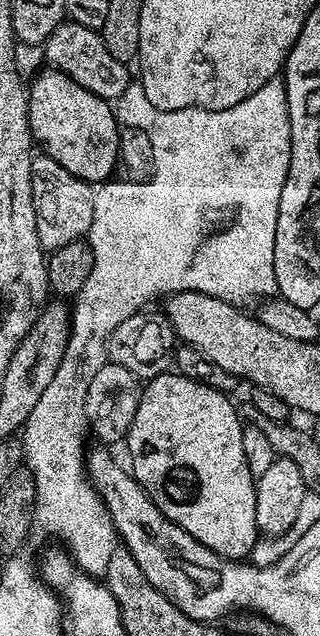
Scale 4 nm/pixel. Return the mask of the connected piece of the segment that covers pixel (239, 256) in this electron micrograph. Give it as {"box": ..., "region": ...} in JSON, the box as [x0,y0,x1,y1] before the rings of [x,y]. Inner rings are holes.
{"box":[22,77,290,577],"region":[[[277,77],[266,81],[258,93],[246,97],[246,101],[238,101],[230,109],[218,109],[217,111],[207,111],[201,107],[191,107],[190,109],[178,109],[177,111],[163,111],[154,105],[150,105],[150,100],[146,98],[146,93],[142,89],[139,81],[129,81],[126,85],[126,93],[115,100],[114,110],[116,118],[125,127],[142,129],[146,137],[150,137],[150,145],[154,145],[154,169],[152,178],[143,181],[105,181],[95,188],[94,197],[94,221],[90,225],[86,241],[94,253],[94,269],[90,269],[90,277],[86,277],[86,285],[74,297],[71,304],[72,312],[72,332],[66,345],[66,353],[62,353],[62,365],[58,365],[58,373],[54,373],[54,381],[46,388],[46,393],[34,405],[30,417],[25,421],[22,428],[22,442],[24,445],[24,463],[27,470],[31,471],[34,477],[34,487],[36,489],[36,521],[35,526],[40,527],[48,535],[57,535],[61,539],[63,550],[72,556],[73,561],[81,572],[93,577],[102,577],[110,565],[110,557],[115,553],[118,546],[118,536],[114,525],[108,517],[108,511],[104,503],[100,500],[100,494],[92,486],[92,480],[88,478],[88,468],[86,466],[86,446],[84,447],[84,438],[89,438],[90,428],[88,426],[88,414],[84,412],[86,405],[86,393],[90,389],[90,381],[94,381],[94,373],[102,369],[108,362],[108,338],[126,317],[130,317],[135,311],[145,310],[149,306],[151,299],[167,297],[177,291],[197,291],[210,297],[218,297],[227,303],[237,305],[248,305],[255,299],[259,301],[267,300],[269,297],[277,294],[276,278],[274,277],[274,233],[278,225],[278,201],[282,201],[282,185],[286,185],[286,173],[290,169],[290,109],[286,105],[286,89],[284,88],[283,78]]]}

